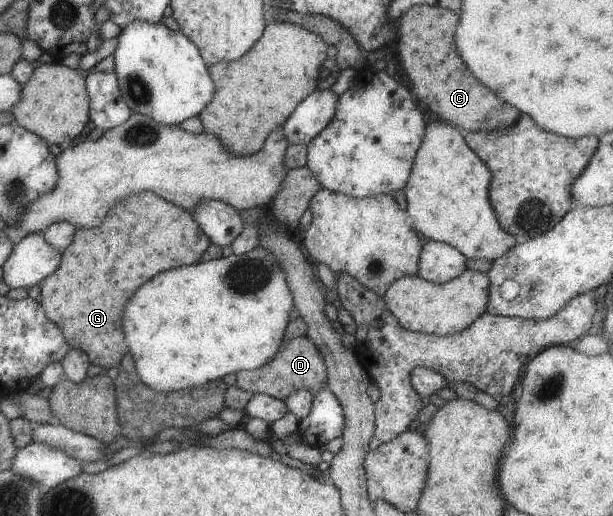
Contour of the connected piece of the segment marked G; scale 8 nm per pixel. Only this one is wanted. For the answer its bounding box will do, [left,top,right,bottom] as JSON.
[37,192,212,370]

